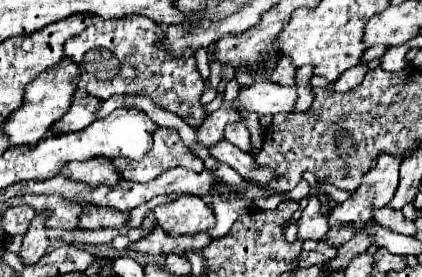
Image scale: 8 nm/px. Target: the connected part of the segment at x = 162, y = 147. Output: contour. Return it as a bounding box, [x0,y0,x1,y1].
[112,128,204,182]

